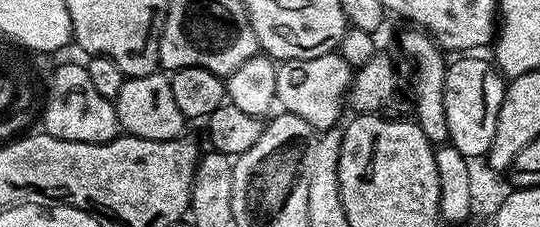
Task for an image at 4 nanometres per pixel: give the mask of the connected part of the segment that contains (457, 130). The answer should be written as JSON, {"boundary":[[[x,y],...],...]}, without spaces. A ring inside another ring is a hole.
{"boundary":[[[456,57],[447,64],[444,83],[446,123],[449,125],[447,142],[470,161],[483,160],[494,141],[494,129],[498,125],[498,109],[502,109],[502,97],[506,80],[491,62],[476,57]]]}

